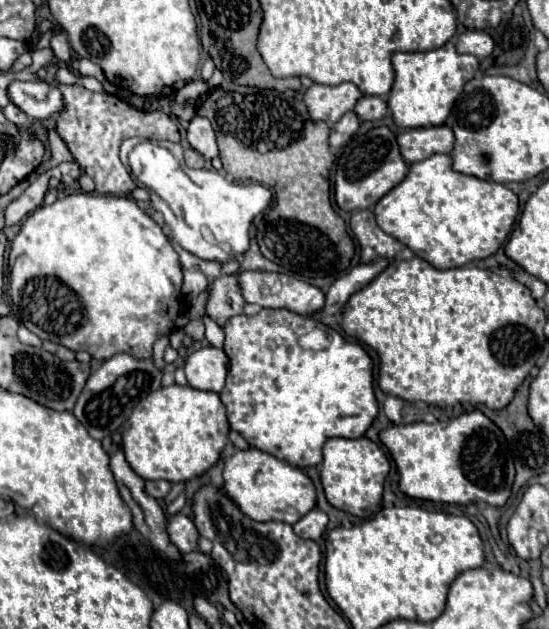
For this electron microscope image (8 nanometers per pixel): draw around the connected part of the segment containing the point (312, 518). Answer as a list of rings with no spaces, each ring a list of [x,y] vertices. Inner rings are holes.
[[[315,508],[315,510],[311,510],[309,514],[305,514],[305,516],[293,526],[293,530],[295,530],[295,534],[299,534],[301,538],[319,540],[319,538],[323,536],[323,532],[325,532],[327,522],[329,522],[327,514],[325,514],[323,510],[319,510],[319,508]]]

